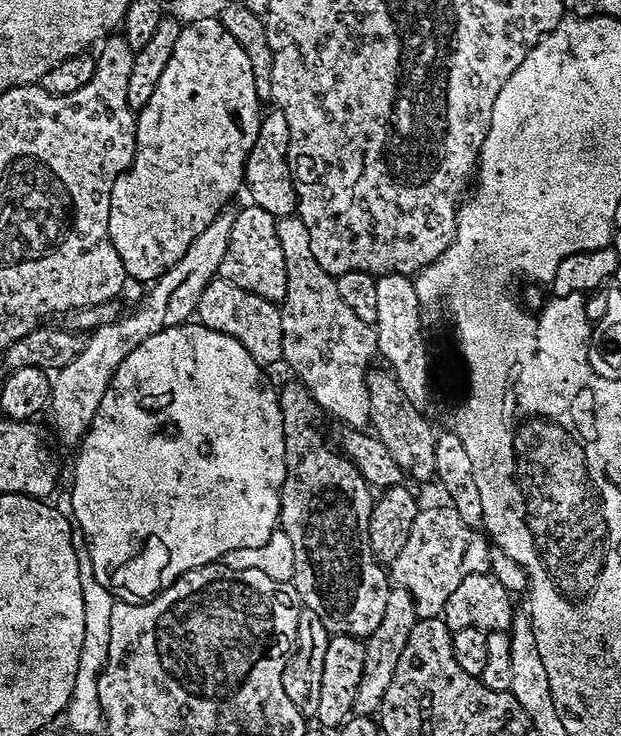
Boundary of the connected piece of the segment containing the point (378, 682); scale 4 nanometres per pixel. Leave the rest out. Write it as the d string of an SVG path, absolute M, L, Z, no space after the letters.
M395 586L389 587L382 622L378 622L374 634L370 634L364 640L362 682L358 682L358 694L354 694L352 707L355 715L375 717L379 713L384 691L390 686L390 678L394 678L394 666L398 666L398 658L402 658L406 638L410 638L410 630L414 630L417 619L416 603L408 591Z

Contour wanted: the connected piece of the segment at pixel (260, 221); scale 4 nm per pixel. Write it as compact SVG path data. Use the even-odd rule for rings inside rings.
M254 203L247 207L236 212L226 254L222 254L219 279L234 282L234 286L242 286L242 290L250 290L258 298L282 302L286 298L286 258L282 258L282 242L278 242L277 217Z

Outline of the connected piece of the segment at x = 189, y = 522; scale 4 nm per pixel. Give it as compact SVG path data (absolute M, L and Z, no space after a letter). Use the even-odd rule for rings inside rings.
M185 322L173 328L164 328L150 334L118 366L106 394L102 394L102 406L94 414L92 425L79 445L76 456L76 473L72 476L71 519L82 530L90 550L90 562L94 566L94 578L110 590L120 602L143 602L157 596L182 574L198 566L215 564L230 550L242 550L242 546L262 546L270 534L277 531L280 518L280 487L284 481L284 431L280 413L280 397L277 389L268 385L265 369L250 354L242 342L234 342L218 330L210 330L199 322Z

